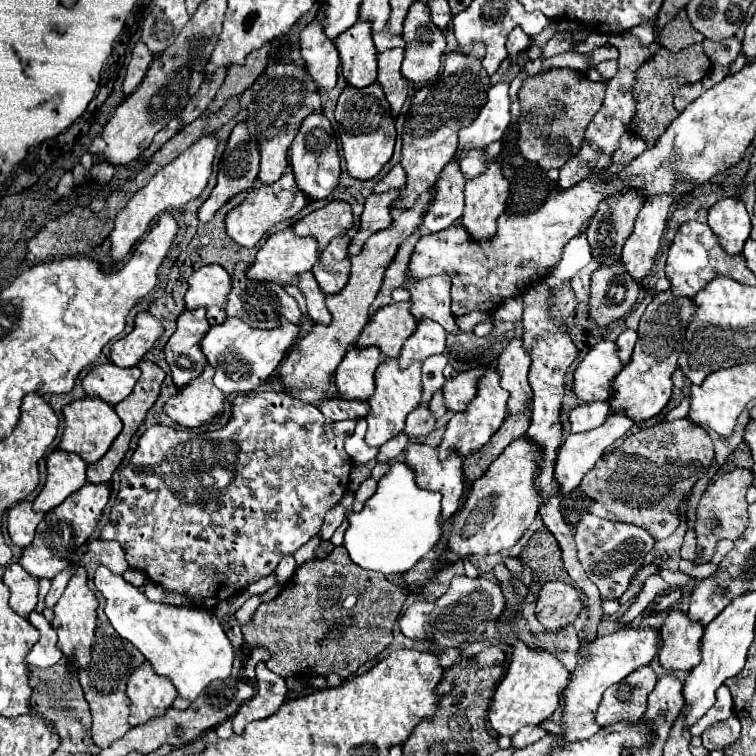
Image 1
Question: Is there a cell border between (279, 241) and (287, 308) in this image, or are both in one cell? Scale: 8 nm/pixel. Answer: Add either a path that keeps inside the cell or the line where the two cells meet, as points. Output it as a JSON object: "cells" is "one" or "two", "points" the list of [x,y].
{"cells":"two","points":[[248,266],[248,278],[251,278],[252,280],[265,280],[268,282],[275,282],[276,284],[279,284],[280,286],[284,287]]}

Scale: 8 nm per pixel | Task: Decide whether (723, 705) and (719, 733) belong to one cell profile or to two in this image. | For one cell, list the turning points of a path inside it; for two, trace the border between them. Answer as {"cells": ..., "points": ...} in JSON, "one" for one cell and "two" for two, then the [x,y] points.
{"cells":"two","points":[[701,737],[706,728],[709,728],[710,726],[717,724],[718,722],[724,722],[724,720],[727,720],[728,718],[734,716]]}

